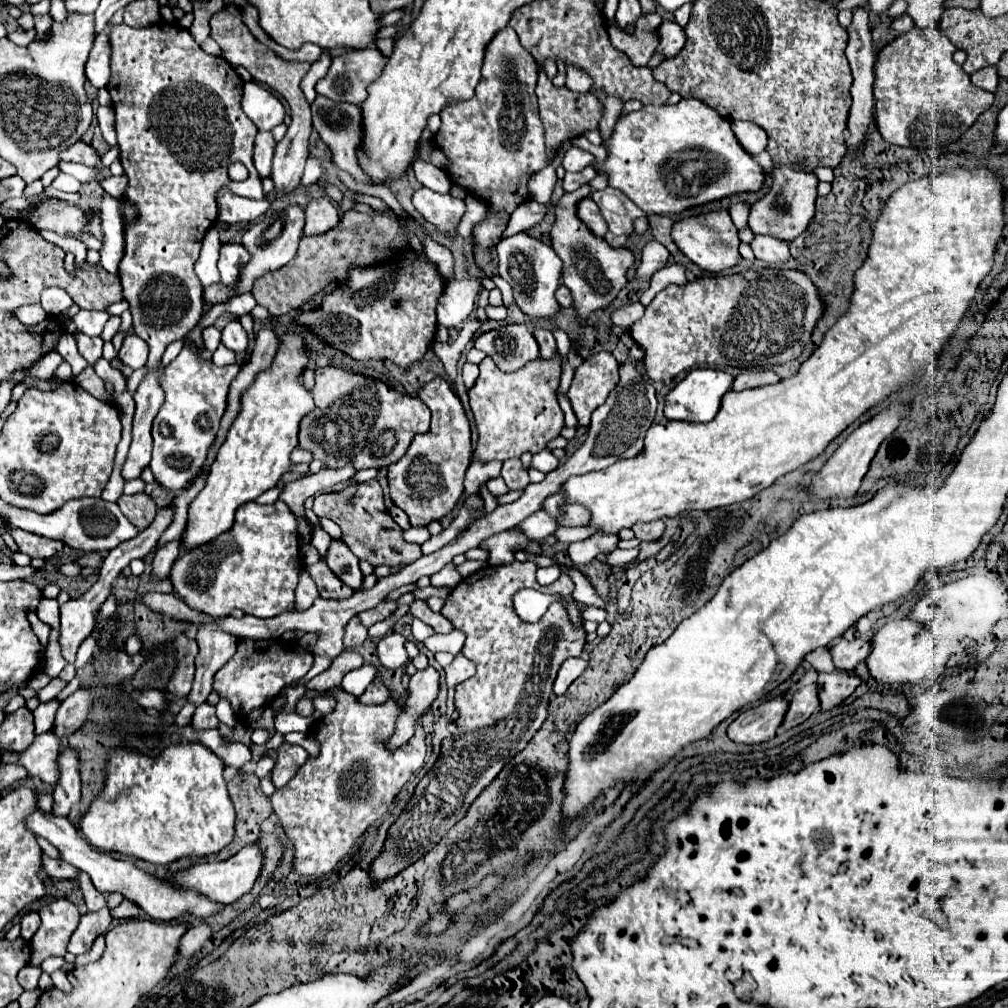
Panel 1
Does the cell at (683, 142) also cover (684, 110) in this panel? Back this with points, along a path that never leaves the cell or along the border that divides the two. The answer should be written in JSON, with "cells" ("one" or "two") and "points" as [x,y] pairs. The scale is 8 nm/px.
{"cells":"one","points":[[683,120]]}

